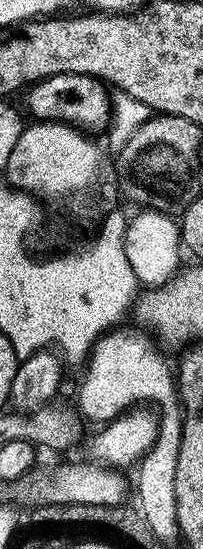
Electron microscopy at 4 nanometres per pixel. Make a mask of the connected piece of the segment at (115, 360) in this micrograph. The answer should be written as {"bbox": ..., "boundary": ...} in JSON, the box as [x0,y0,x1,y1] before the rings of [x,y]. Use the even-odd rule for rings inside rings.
{"bbox":[78,329,176,422],"boundary":[[[112,329],[103,334],[89,352],[88,369],[78,391],[78,407],[90,421],[111,422],[129,410],[138,401],[156,401],[159,406],[172,405],[176,401],[176,377],[163,353],[154,345],[147,332],[128,329]]]}

